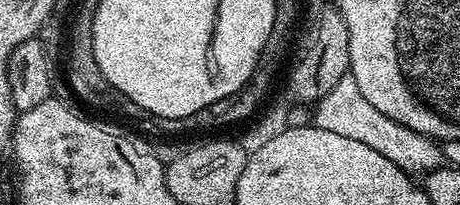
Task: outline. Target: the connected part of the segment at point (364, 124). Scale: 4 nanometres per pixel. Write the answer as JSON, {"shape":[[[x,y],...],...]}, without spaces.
{"shape":[[[348,74],[341,77],[339,83],[335,85],[332,96],[325,96],[318,100],[314,110],[316,110],[315,119],[313,119],[314,126],[336,133],[339,137],[350,138],[370,146],[406,174],[426,175],[444,166],[444,148],[436,140],[415,133],[413,129],[399,125],[385,113],[380,113],[379,109],[367,101],[367,97],[360,92],[353,75]]]}

